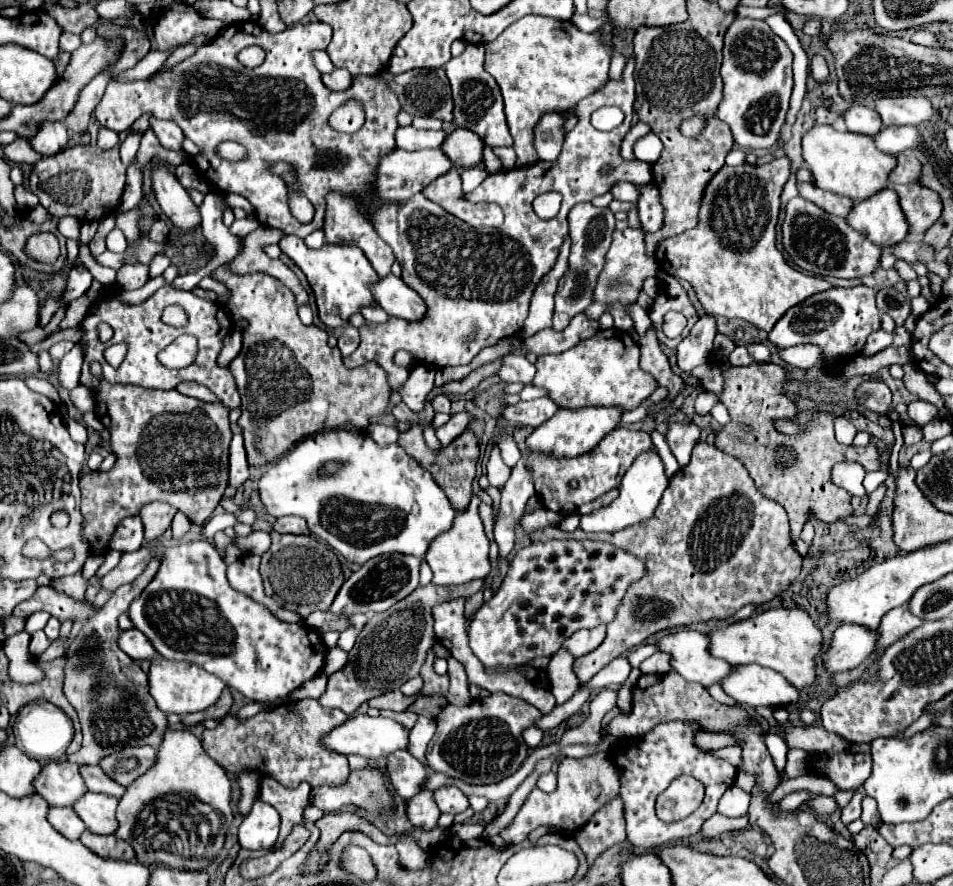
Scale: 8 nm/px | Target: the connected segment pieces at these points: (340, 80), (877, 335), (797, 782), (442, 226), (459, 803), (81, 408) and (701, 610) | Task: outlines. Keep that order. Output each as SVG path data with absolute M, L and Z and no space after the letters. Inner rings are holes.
M335 68L331 74L322 74L321 78L325 86L333 92L343 92L353 84L351 74L347 70L339 70L339 68Z
M875 330L869 338L867 338L867 346L863 348L863 356L871 356L871 354L877 354L879 350L887 348L893 344L893 334L885 332L885 330Z
M809 772L809 774L799 776L799 778L783 780L783 786L779 786L779 790L775 790L775 798L781 800L785 794L789 794L793 790L811 790L811 792L819 792L819 794L825 794L825 796L833 796L839 788L835 786L833 780Z
M635 56L627 60L619 80L609 78L599 90L575 104L579 124L567 134L563 154L549 168L545 162L539 162L527 168L489 174L472 192L463 193L463 199L474 204L501 204L505 214L501 228L471 228L459 218L447 214L435 202L421 198L421 194L411 196L407 202L369 207L367 212L375 216L375 230L393 248L395 258L401 262L403 282L423 298L427 312L419 322L409 322L395 316L389 316L385 324L365 322L365 326L359 330L359 348L343 358L347 368L375 360L387 370L389 384L395 388L406 382L410 375L409 369L393 362L393 356L399 350L409 352L417 364L429 364L435 368L463 366L469 364L483 348L521 332L533 290L557 260L559 244L567 234L569 210L577 202L591 202L595 196L605 194L619 180L651 182L651 164L639 160L623 162L619 158L621 140L631 128L635 102L633 70ZM601 106L621 108L625 114L623 124L611 132L595 130L589 122L589 116ZM603 166L611 166L611 170L603 174ZM547 190L561 192L563 204L555 218L541 220L535 216L531 204L535 196ZM399 226L403 226L403 235L399 233ZM473 332L475 338L465 344L463 338L471 336Z
M441 786L441 788L437 788L433 792L433 798L435 798L435 802L437 802L441 812L459 814L459 812L469 808L467 796L457 786Z
M83 386L71 390L69 398L79 414L85 414L87 410L95 410L95 396L91 394L91 390L83 390Z
M695 442L691 452L691 462L681 468L671 480L669 486L655 510L655 514L635 526L623 528L619 532L599 532L587 534L581 528L575 532L565 532L559 526L547 526L529 534L531 542L543 540L607 540L635 556L639 556L647 564L647 574L631 586L631 590L623 598L623 606L613 622L607 624L607 638L603 644L577 658L573 662L573 672L581 682L589 682L601 668L605 668L617 656L627 654L633 646L641 644L645 638L675 626L689 626L693 622L709 622L709 620L725 620L739 612L743 606L755 602L765 604L771 602L781 592L789 590L801 572L803 558L795 552L793 540L789 534L789 522L783 506L775 500L765 498L753 484L745 466L723 454L715 446L707 442Z

